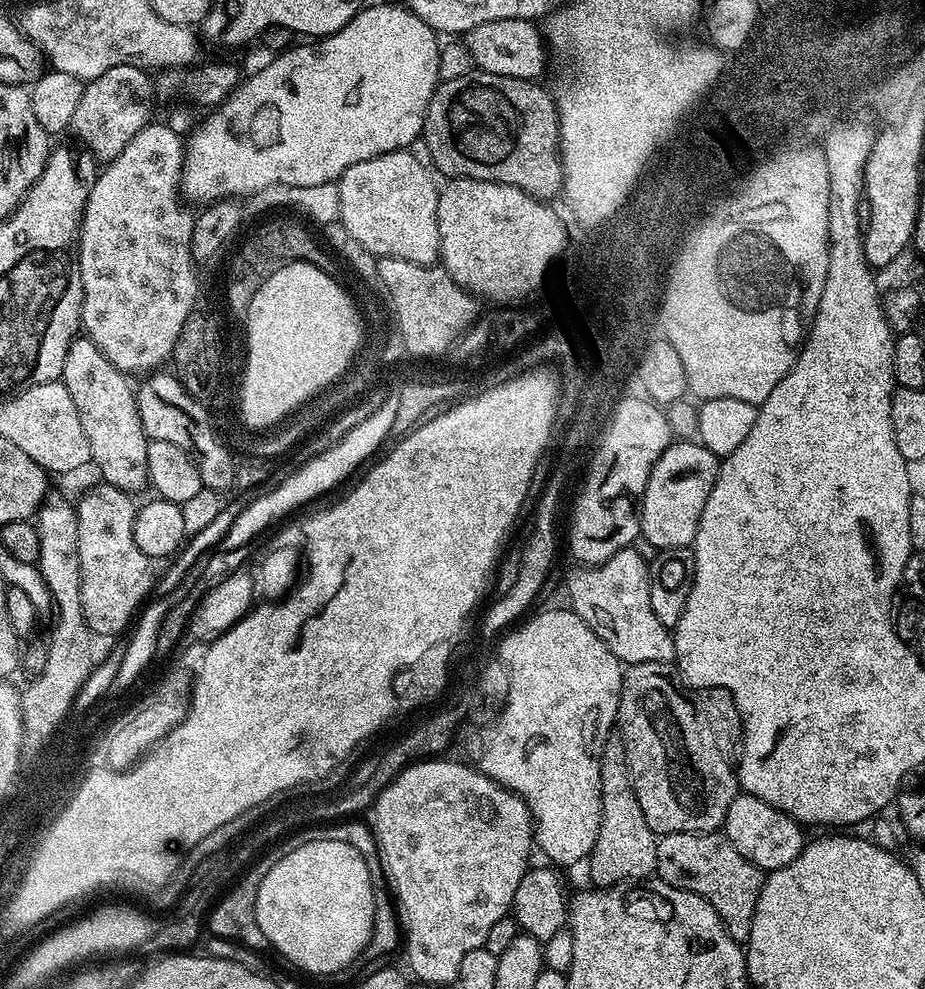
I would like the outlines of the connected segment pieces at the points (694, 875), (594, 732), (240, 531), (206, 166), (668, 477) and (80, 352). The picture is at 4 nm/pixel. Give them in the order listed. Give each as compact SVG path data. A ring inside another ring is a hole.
M716 832L663 833L656 845L656 872L670 886L693 892L710 902L725 930L738 942L748 941L765 873L754 862L742 858L727 836Z
M564 608L529 615L520 624L525 623L521 628L513 627L504 636L509 635L501 642L498 656L508 668L508 697L500 708L500 717L493 724L470 733L464 744L467 763L528 803L535 847L539 851L541 848L556 866L587 861L598 838L600 755L618 720L626 671L610 646L606 646L576 612Z
M392 400L384 404L384 408L377 412L376 416L372 417L372 420L366 424L361 424L356 432L352 432L348 436L348 440L344 441L344 444L337 445L331 452L327 452L318 460L312 461L310 465L301 463L297 466L277 488L270 489L265 496L260 496L253 504L246 505L229 522L228 529L225 530L219 547L225 550L251 545L253 543L252 539L259 532L266 531L275 520L280 520L283 516L290 515L295 508L300 508L303 504L308 504L311 500L316 500L319 496L326 495L331 488L338 487L363 460L369 459L368 461L371 461L381 451L381 444L387 437L389 430L391 430L396 413L396 401Z
M403 3L372 4L361 7L342 30L332 36L317 39L315 42L300 42L282 53L273 55L265 68L257 70L253 76L245 75L240 83L220 101L218 107L204 121L193 127L186 140L184 169L180 175L180 191L189 201L197 200L197 205L207 206L218 200L237 198L244 190L262 186L271 180L328 180L329 174L341 176L346 169L363 160L381 156L387 152L411 149L415 140L421 139L424 130L424 115L430 106L430 98L436 93L438 83L438 58L441 41L438 34L418 14L411 12Z
M676 440L654 462L644 495L638 501L640 535L663 550L686 548L695 541L698 522L702 518L702 506L710 498L710 490L720 471L720 460L706 446L691 440Z
M87 336L72 340L63 362L60 382L69 391L81 419L82 430L90 441L91 463L96 464L103 483L136 494L148 484L146 450L149 440L138 418L135 391L127 380L125 373L114 367Z

